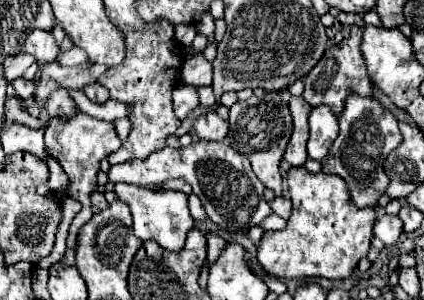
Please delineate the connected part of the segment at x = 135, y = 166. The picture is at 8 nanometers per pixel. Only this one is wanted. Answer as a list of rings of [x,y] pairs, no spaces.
[[[197,141],[183,149],[163,147],[153,155],[149,155],[147,159],[131,159],[121,165],[111,165],[107,175],[111,183],[125,181],[125,183],[149,187],[151,191],[157,191],[159,185],[169,179],[185,179],[193,187],[193,193],[201,199],[201,205],[205,207],[209,219],[227,233],[249,233],[251,227],[259,225],[265,217],[273,213],[263,197],[265,187],[255,177],[249,159],[233,151],[225,143]]]

